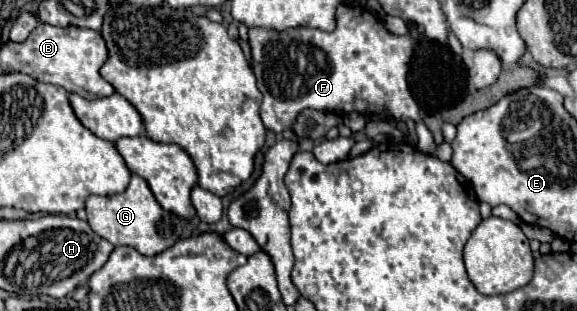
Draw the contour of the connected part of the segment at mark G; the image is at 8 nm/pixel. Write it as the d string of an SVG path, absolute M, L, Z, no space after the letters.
M132 175L132 181L124 193L110 197L90 195L86 201L86 215L94 233L112 245L134 247L142 255L158 255L178 239L176 233L180 227L180 217L164 211L154 199L148 183L138 175Z

